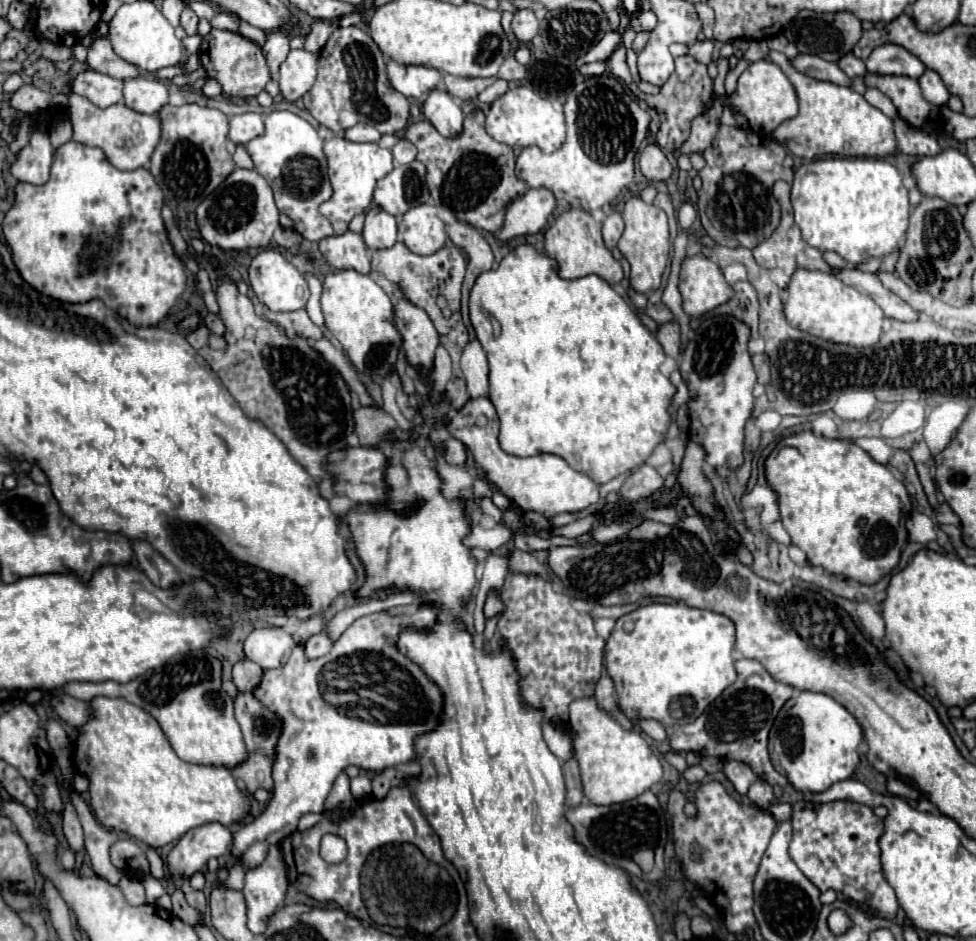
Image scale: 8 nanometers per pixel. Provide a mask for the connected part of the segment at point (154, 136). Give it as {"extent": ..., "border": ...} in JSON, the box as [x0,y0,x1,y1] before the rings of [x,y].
{"extent":[68,93,160,171],"border":[[[70,93],[68,99],[68,111],[70,111],[70,121],[74,129],[74,141],[98,147],[104,151],[106,159],[122,171],[134,171],[138,167],[148,167],[150,155],[154,153],[154,147],[160,139],[160,121],[156,115],[142,115],[132,109],[128,109],[124,103],[110,105],[106,109],[94,105],[82,95]]]}

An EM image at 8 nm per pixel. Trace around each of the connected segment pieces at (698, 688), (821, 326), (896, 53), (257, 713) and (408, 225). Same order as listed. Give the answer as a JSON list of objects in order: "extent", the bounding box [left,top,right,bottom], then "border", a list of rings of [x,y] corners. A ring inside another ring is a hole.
[{"extent":[606,603,736,725],"border":[[[654,603],[638,607],[620,617],[606,643],[606,663],[616,663],[624,683],[624,699],[642,719],[656,719],[662,725],[688,725],[704,713],[704,709],[720,697],[720,693],[736,681],[734,669],[736,625],[726,615],[694,609],[684,603]]]},{"extent":[784,269,884,347],"border":[[[796,269],[786,291],[788,299],[784,303],[784,313],[792,327],[798,327],[814,337],[850,347],[876,345],[882,335],[884,311],[872,301],[872,297],[858,293],[856,289],[832,277],[830,273]]]},{"extent":[866,45,924,77],"border":[[[880,45],[866,59],[866,71],[876,75],[920,77],[924,65],[900,45]]]},{"extent":[234,693,282,793],"border":[[[238,693],[236,701],[234,701],[234,709],[236,709],[236,719],[242,727],[242,735],[244,735],[244,743],[246,749],[250,753],[248,761],[244,765],[240,765],[240,769],[234,769],[234,777],[242,779],[246,783],[246,791],[254,793],[258,787],[264,787],[266,791],[272,791],[274,781],[272,781],[272,765],[276,759],[276,743],[280,739],[282,733],[282,719],[272,713],[270,709],[266,709],[256,697],[254,693]]]},{"extent":[398,205,446,255],"border":[[[418,205],[410,209],[398,223],[398,233],[416,255],[432,255],[446,243],[446,229],[434,205]]]}]

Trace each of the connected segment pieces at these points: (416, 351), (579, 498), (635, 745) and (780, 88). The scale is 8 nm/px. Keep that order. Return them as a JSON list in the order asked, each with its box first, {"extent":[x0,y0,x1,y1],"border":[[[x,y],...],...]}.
[{"extent":[394,291,440,389],"border":[[[396,291],[398,305],[394,307],[394,323],[400,329],[404,337],[404,353],[408,363],[416,369],[418,377],[426,381],[426,387],[432,389],[432,369],[434,369],[434,355],[440,345],[438,341],[438,331],[434,329],[430,317],[402,299],[402,293]]]},{"extent":[444,399,600,519],"border":[[[470,399],[462,411],[454,413],[454,417],[444,423],[444,427],[470,449],[476,463],[484,469],[488,481],[492,481],[496,489],[502,491],[522,511],[542,513],[552,519],[558,513],[578,513],[598,503],[600,485],[584,473],[574,471],[562,457],[534,455],[520,459],[504,453],[498,443],[498,415],[490,399]]]},{"extent":[570,697,662,805],"border":[[[594,697],[578,699],[570,705],[570,735],[574,755],[580,763],[584,795],[594,805],[624,803],[662,779],[660,759],[654,755],[644,737],[632,729],[624,729],[610,713],[598,707]]]},{"extent":[728,61,798,133],"border":[[[756,61],[750,63],[748,69],[738,77],[738,85],[734,95],[728,97],[728,105],[746,115],[752,129],[756,131],[764,131],[764,133],[772,133],[782,121],[792,119],[798,115],[798,97],[796,97],[796,89],[790,83],[790,79],[786,77],[786,73],[772,61]]]}]

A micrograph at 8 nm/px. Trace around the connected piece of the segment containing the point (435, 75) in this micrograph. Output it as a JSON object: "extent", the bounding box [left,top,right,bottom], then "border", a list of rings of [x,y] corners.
{"extent":[388,61,442,99],"border":[[[396,61],[388,63],[388,79],[392,81],[392,87],[402,93],[404,97],[420,99],[422,95],[436,89],[442,75],[436,69],[430,67],[402,67]]]}

